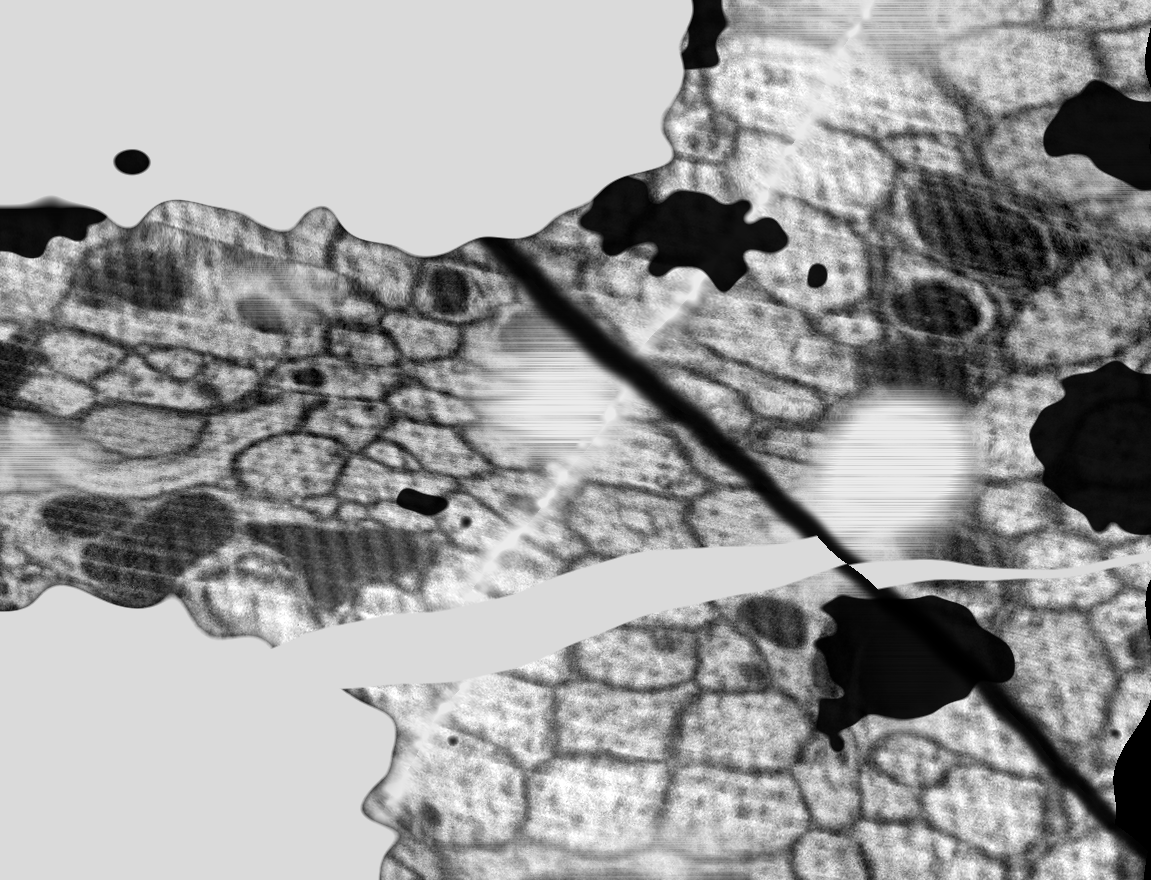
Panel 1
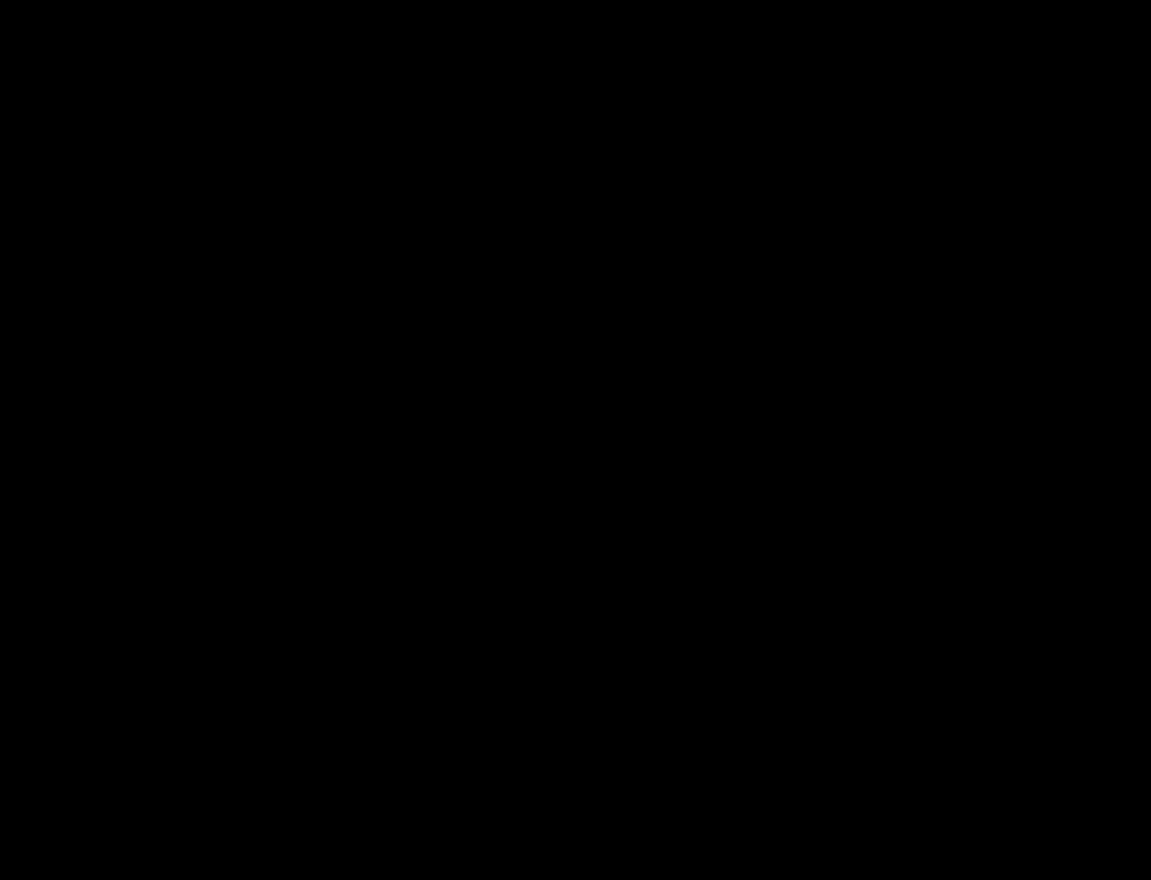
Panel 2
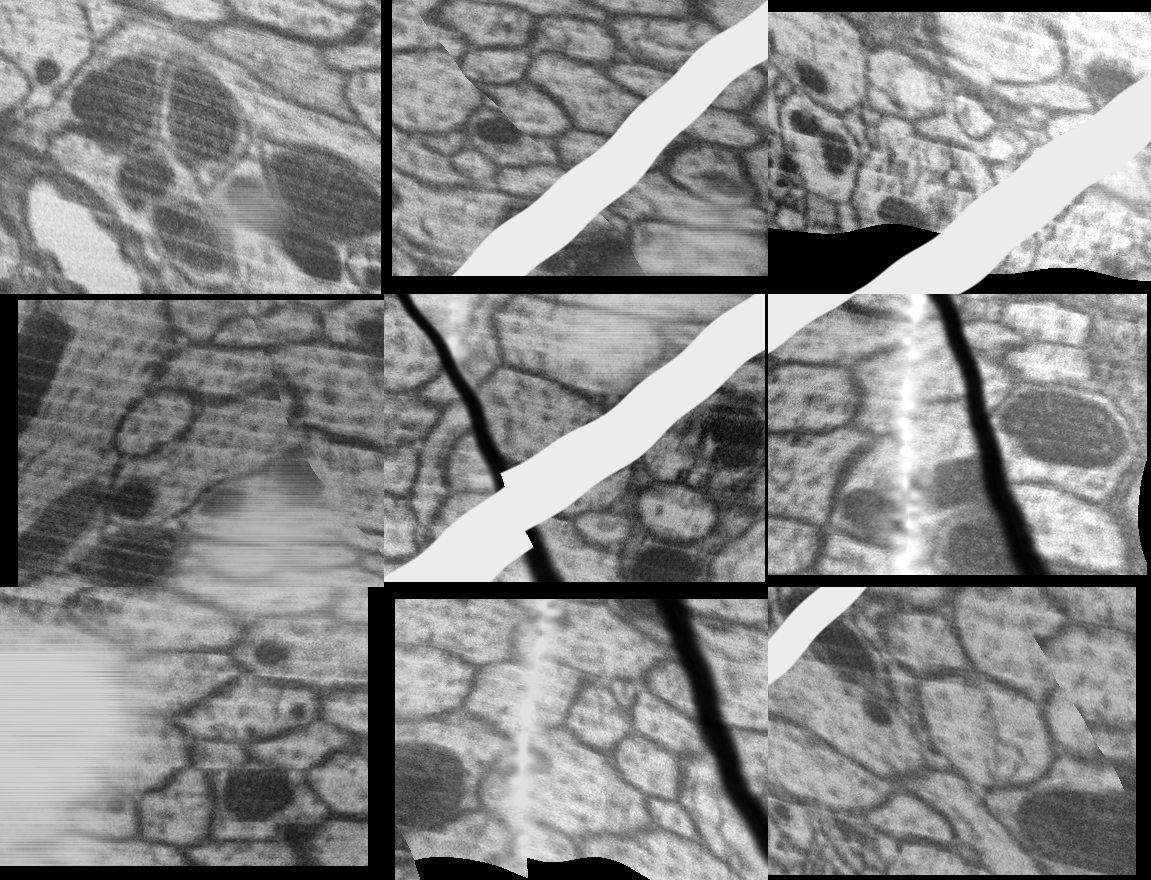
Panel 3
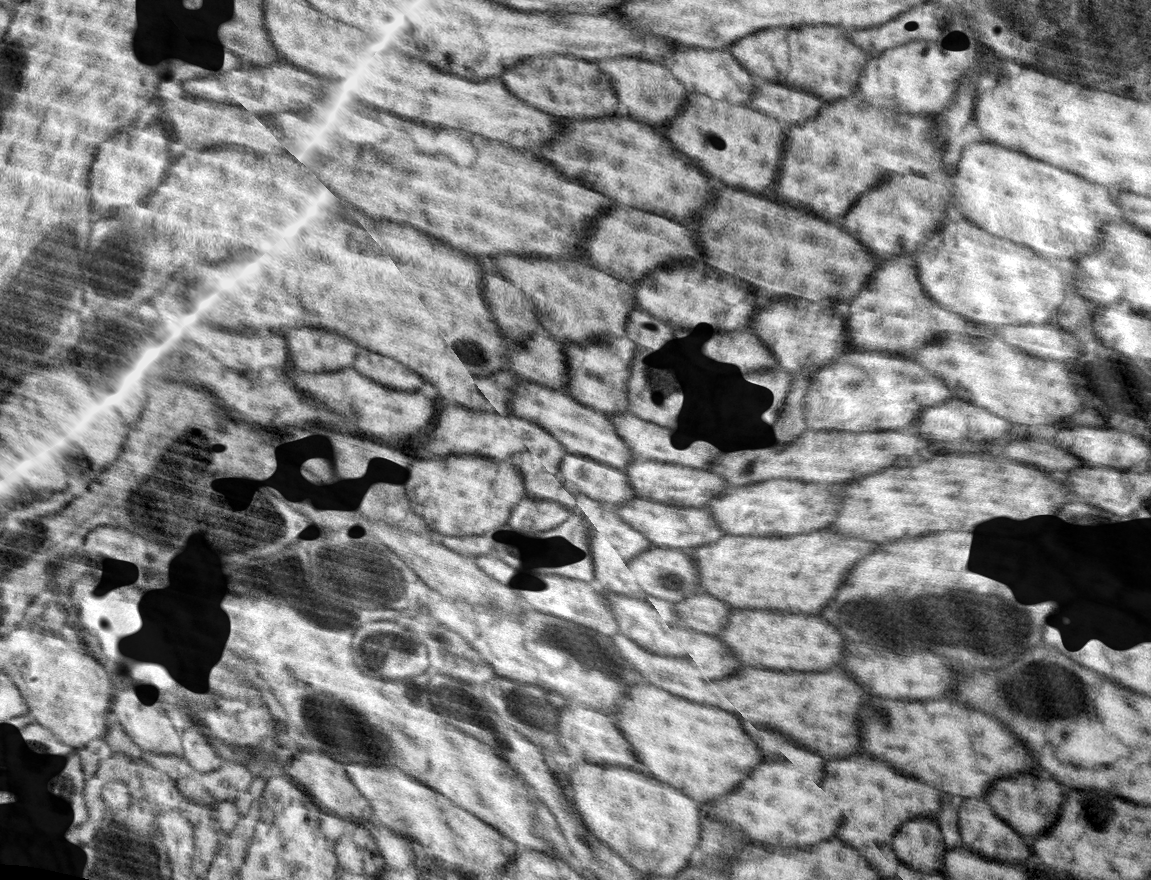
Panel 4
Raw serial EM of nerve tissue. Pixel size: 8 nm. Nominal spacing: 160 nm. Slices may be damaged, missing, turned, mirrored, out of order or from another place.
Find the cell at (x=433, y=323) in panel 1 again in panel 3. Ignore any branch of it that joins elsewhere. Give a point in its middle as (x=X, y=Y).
(x=181, y=812)

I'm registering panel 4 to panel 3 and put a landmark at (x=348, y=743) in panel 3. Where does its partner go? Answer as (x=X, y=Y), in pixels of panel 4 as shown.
(x=735, y=349)

